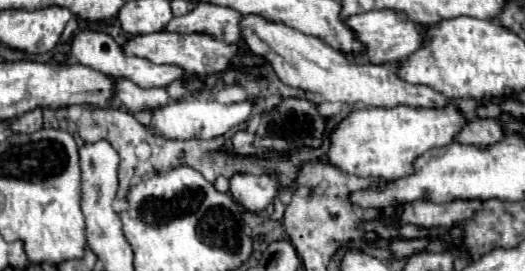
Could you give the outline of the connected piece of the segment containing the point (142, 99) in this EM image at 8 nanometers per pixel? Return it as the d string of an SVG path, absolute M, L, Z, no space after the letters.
M113 78L113 90L115 98L119 98L127 106L127 110L137 115L137 120L147 127L150 125L151 116L148 112L144 113L144 110L153 110L169 102L169 96L163 88L143 90L127 78Z

